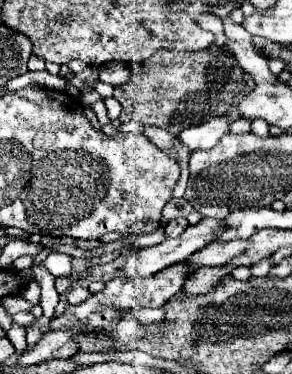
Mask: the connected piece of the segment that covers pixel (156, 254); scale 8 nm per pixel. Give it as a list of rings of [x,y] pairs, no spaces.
[[[202,218],[198,224],[188,226],[178,238],[166,238],[158,246],[134,250],[122,270],[132,278],[152,276],[168,266],[184,262],[184,258],[188,258],[190,254],[212,244],[220,230],[224,230],[222,220]]]

